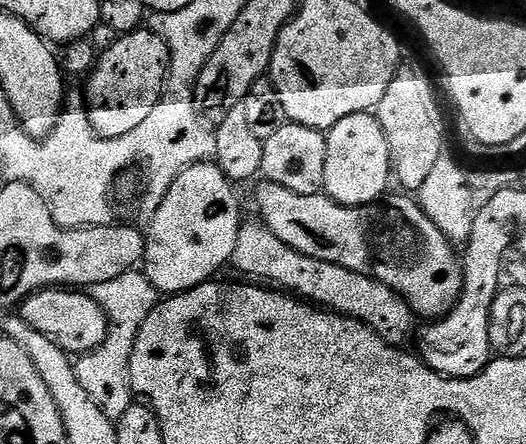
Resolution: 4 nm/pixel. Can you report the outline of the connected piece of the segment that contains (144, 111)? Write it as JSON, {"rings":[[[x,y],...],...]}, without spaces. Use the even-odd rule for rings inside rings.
{"rings":[[[131,31],[128,35],[113,38],[113,43],[98,58],[87,76],[88,103],[86,110],[90,125],[104,139],[122,137],[138,129],[146,117],[150,117],[154,105],[164,92],[164,83],[168,79],[168,66],[172,63],[170,49],[161,32]]]}

